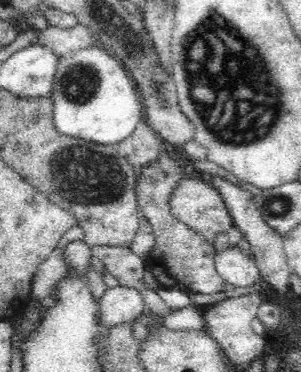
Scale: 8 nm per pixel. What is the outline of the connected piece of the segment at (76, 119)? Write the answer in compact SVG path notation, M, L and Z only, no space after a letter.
M103 46L63 56L57 68L57 82L51 98L55 102L55 128L65 136L81 138L85 142L117 146L135 132L139 122L143 122L143 106L135 82L121 60L109 54Z

